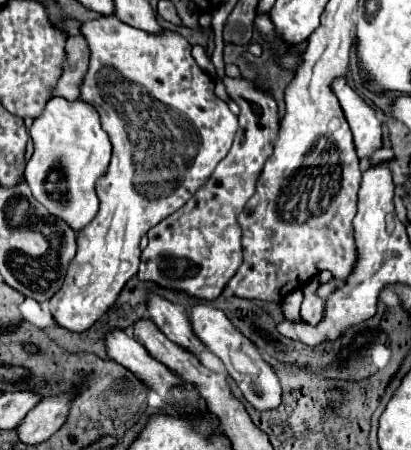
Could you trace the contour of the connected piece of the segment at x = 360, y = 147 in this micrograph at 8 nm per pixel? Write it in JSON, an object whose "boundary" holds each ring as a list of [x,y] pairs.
{"boundary":[[[336,79],[332,89],[350,123],[356,155],[360,159],[370,159],[372,153],[382,147],[382,123],[376,119],[374,109],[360,99],[346,79]]]}

